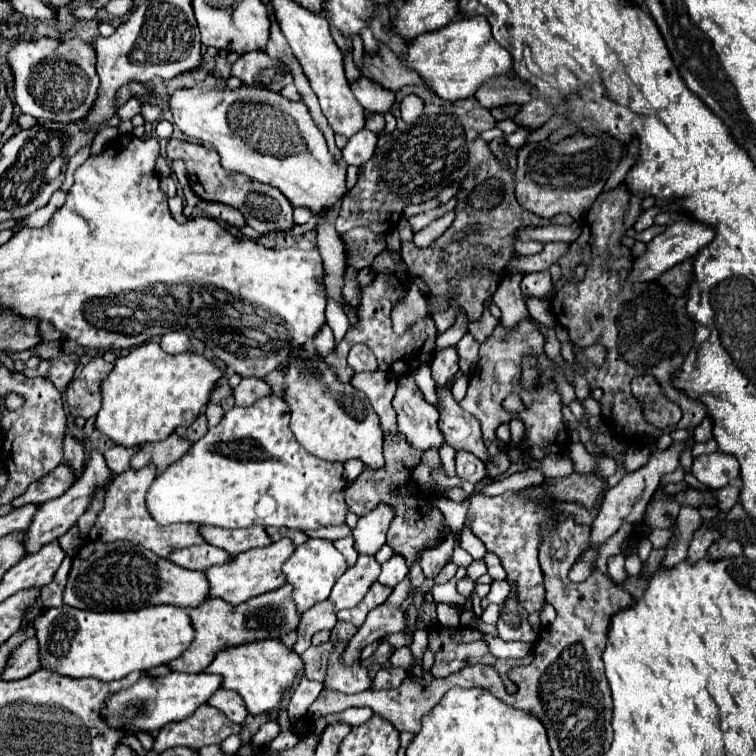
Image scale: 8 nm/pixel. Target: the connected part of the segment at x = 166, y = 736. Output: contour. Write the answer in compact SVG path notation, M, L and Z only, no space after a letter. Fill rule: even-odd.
M207 703L201 705L191 717L179 721L179 723L171 723L167 727L163 727L157 735L155 735L155 743L153 743L153 751L157 753L163 753L171 747L177 747L177 745L183 745L183 747L189 747L189 749L201 749L205 745L213 745L213 743L221 743L225 741L229 735L233 733L239 733L241 727L231 723L229 719L223 719L223 729L213 735L213 737L205 737L203 735L203 723L205 719L217 715L219 711L215 711L215 707L209 707Z

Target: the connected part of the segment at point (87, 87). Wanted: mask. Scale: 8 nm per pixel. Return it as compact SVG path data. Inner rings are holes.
M33 37L31 41L19 41L13 45L13 49L7 53L7 63L13 73L13 99L21 113L33 115L41 121L61 121L61 123L71 123L71 121L81 121L87 117L87 113L93 109L97 93L99 93L99 77L95 71L95 49L91 43L85 43L79 37L63 37L63 39L53 39L53 37Z

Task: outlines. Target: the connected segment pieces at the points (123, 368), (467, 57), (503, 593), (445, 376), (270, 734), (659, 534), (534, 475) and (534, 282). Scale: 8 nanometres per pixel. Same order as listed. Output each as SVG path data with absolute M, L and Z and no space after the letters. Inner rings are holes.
M157 343L141 345L115 361L115 369L103 381L103 405L95 427L117 445L135 447L167 439L177 427L189 427L209 403L211 391L219 385L223 371L199 353L165 353Z
M457 17L437 31L427 31L407 41L407 51L397 55L399 61L415 71L429 91L445 101L459 101L475 95L475 91L489 79L511 75L511 55L491 35L489 21L477 17Z
M505 579L503 581L493 581L489 595L487 595L487 601L489 603L502 604L507 599L507 595L509 595L509 589L511 589L511 585Z
M455 347L435 353L435 357L431 361L431 375L433 375L433 381L439 389L451 389L453 377L459 371L457 361L459 359L455 359Z
M271 719L265 725L261 725L261 729L251 737L251 743L253 745L265 745L265 743L273 741L277 737L277 733L279 733L279 725L275 719Z
M654 529L648 539L651 541L653 549L661 549L668 544L671 536L672 533L669 529Z
M530 468L524 472L514 473L503 480L490 484L482 490L482 493L488 496L496 496L509 490L518 491L531 485L540 485L544 479L545 477L541 471Z
M543 271L543 273L529 273L521 281L521 291L525 295L545 297L551 289L553 289L553 283L551 283L551 275L547 271Z

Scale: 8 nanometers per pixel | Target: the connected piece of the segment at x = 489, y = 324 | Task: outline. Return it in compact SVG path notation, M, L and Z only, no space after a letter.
M491 298L484 302L484 312L478 322L469 323L468 331L480 344L483 343L492 334L495 326L499 322L498 319L494 318L488 310L487 303L491 302Z

